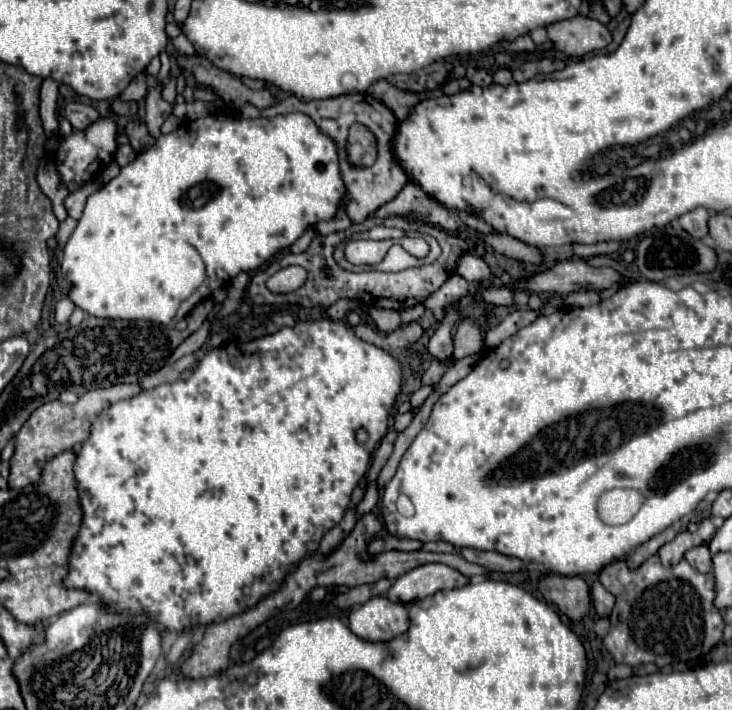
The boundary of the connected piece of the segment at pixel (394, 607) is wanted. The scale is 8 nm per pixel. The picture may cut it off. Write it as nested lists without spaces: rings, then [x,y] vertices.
[[[373,597],[367,603],[355,607],[349,613],[347,623],[349,623],[349,629],[355,635],[359,635],[359,639],[371,641],[371,643],[387,643],[387,641],[407,633],[407,629],[409,629],[409,613],[407,613],[407,607],[401,605],[401,603],[391,603],[387,597]]]

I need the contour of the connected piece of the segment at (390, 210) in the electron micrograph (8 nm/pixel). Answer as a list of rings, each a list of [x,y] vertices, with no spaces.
[[[409,183],[393,201],[383,205],[375,215],[377,217],[407,215],[409,219],[433,223],[447,231],[459,231],[459,223],[455,221],[455,211],[435,201],[421,187],[415,187],[415,183]]]

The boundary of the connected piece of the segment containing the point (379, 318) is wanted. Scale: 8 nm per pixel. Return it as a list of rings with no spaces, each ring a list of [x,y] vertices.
[[[369,307],[367,313],[371,315],[375,325],[383,333],[391,333],[401,325],[401,317],[399,317],[397,311],[389,311],[389,309],[381,309],[381,307]]]

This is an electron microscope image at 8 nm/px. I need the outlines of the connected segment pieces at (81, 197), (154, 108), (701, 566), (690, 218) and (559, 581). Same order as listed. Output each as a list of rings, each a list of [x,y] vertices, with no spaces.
[[[91,181],[91,183],[83,185],[79,191],[73,191],[73,193],[69,193],[69,195],[65,197],[63,205],[65,205],[65,209],[67,209],[69,217],[79,219],[79,217],[83,215],[85,201],[87,201],[87,197],[89,197],[89,195],[91,195],[95,189],[97,189],[97,181]]]
[[[155,77],[149,79],[149,93],[145,97],[145,113],[147,113],[147,129],[153,137],[159,137],[159,129],[163,121],[171,115],[173,105],[161,99],[161,85],[155,81]]]
[[[707,545],[689,549],[685,553],[685,561],[691,563],[691,567],[695,567],[699,573],[709,573],[711,571],[711,551],[709,551]]]
[[[695,209],[695,211],[679,217],[679,221],[693,237],[705,237],[707,235],[707,217],[709,217],[709,213],[705,209]]]
[[[549,575],[539,581],[541,595],[555,603],[571,623],[579,623],[591,609],[589,587],[581,577],[559,577]]]

